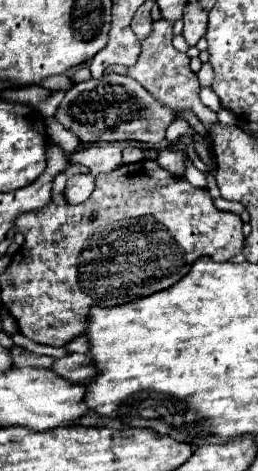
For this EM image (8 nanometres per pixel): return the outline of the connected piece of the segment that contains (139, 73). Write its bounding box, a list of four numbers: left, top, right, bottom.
[106,21,218,129]

